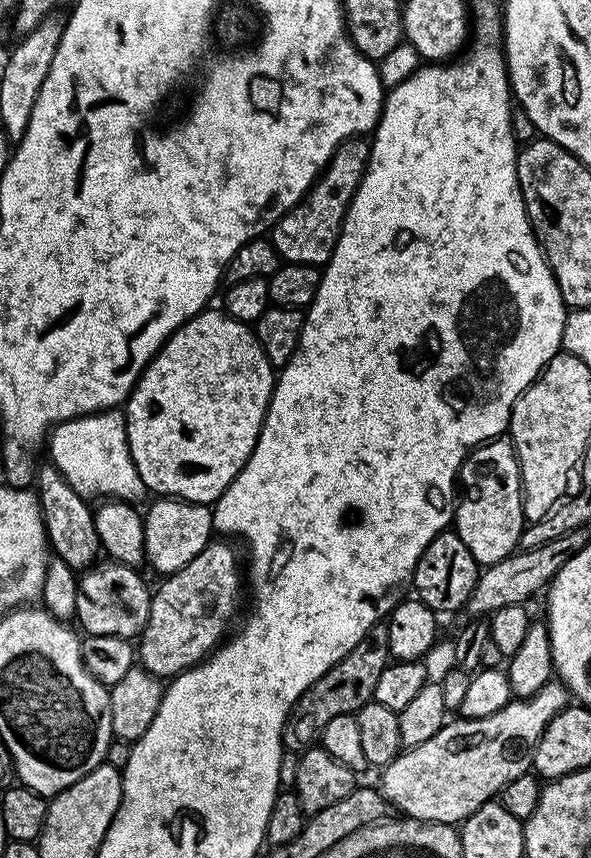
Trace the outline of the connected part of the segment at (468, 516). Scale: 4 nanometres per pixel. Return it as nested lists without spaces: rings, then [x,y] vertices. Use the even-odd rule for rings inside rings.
[[[507,435],[496,437],[482,444],[475,453],[476,462],[482,471],[480,482],[474,483],[466,492],[462,502],[454,510],[454,530],[474,554],[477,564],[487,566],[502,562],[502,558],[517,551],[524,518],[523,488],[520,466]]]

